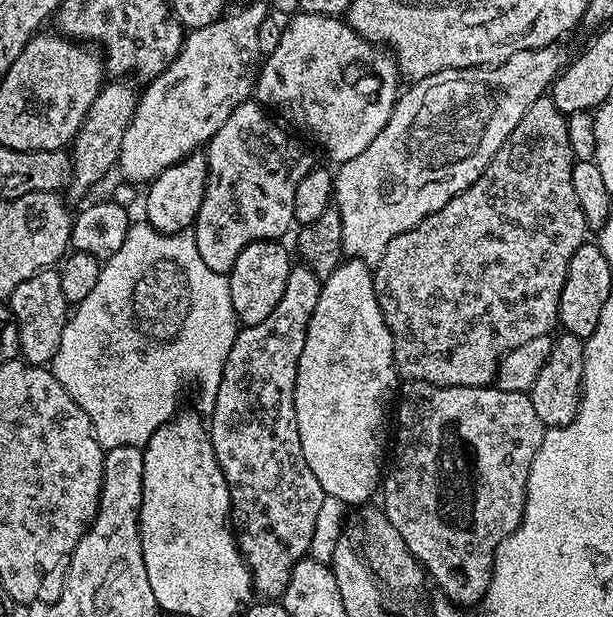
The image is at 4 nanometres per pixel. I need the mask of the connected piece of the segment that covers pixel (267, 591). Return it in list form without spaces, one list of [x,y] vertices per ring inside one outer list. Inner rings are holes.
[[[304,264],[294,265],[287,276],[287,288],[283,292],[283,296],[279,296],[279,304],[275,304],[271,316],[267,316],[267,320],[259,320],[259,324],[254,326],[241,326],[238,329],[235,340],[231,344],[231,352],[227,352],[227,360],[223,364],[223,376],[219,384],[219,392],[215,396],[215,404],[207,418],[209,439],[215,448],[219,468],[227,480],[231,526],[235,531],[237,546],[241,549],[241,555],[245,557],[245,563],[249,566],[249,575],[253,577],[254,591],[265,600],[280,599],[282,592],[285,591],[291,580],[291,572],[295,568],[295,564],[299,564],[299,560],[309,554],[309,545],[315,532],[315,522],[319,520],[321,511],[327,506],[327,497],[323,488],[320,487],[319,480],[315,480],[315,472],[311,472],[311,468],[307,468],[307,460],[303,460],[303,448],[295,420],[295,376],[299,368],[299,352],[303,352],[303,340],[307,340],[307,328],[311,324],[315,304],[319,304],[321,284],[322,279],[317,278],[315,272],[311,272],[311,268],[307,268]]]

